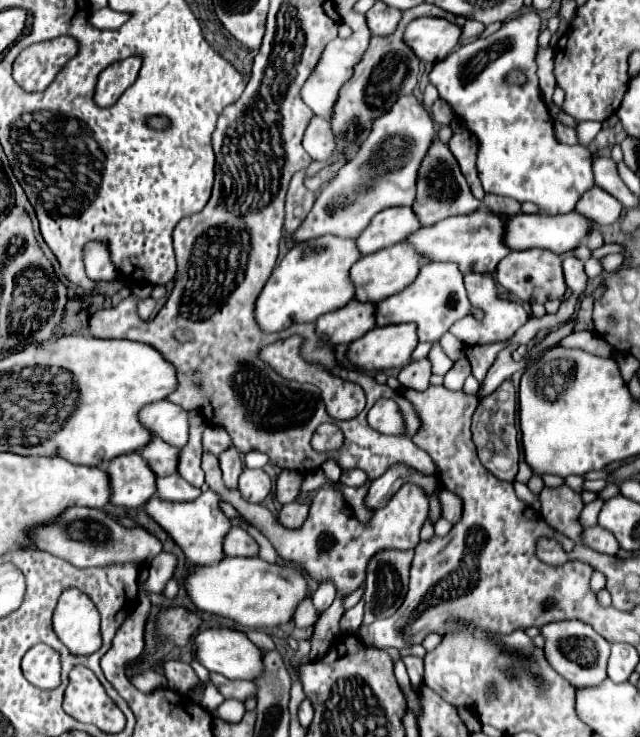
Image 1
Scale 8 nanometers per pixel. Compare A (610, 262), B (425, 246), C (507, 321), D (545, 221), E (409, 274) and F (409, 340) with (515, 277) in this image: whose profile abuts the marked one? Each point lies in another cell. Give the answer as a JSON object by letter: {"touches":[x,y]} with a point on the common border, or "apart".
{"A":"apart","B":{"touches":[502,259]},"C":{"touches":[517,300]},"D":{"touches":[539,247]},"E":"apart","F":"apart"}

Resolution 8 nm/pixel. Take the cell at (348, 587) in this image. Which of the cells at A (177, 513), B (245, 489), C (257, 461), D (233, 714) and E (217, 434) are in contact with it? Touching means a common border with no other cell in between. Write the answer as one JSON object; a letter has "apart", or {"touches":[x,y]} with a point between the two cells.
{"A":{"touches":[218,492]},"B":{"touches":[247,500]},"C":"apart","D":"apart","E":{"touches":[211,452]}}

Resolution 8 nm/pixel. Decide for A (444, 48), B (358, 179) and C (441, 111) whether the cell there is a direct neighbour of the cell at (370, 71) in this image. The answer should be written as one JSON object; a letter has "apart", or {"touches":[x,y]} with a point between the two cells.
{"A":{"touches":[418,18]},"B":{"touches":[371,125]},"C":"apart"}

